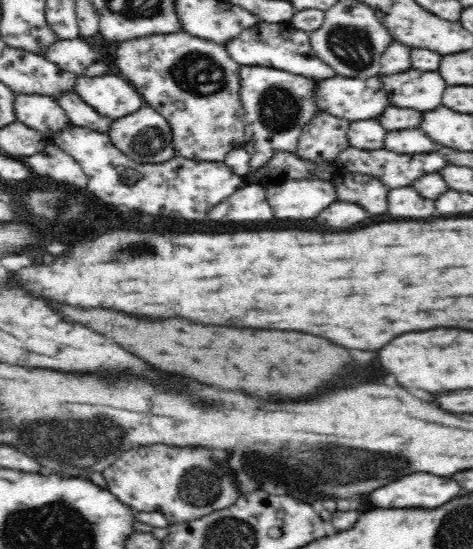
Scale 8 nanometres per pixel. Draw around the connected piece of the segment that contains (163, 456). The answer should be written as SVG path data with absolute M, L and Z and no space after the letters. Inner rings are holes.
M134 447L126 451L114 465L104 471L108 489L132 509L145 512L160 512L169 523L187 522L223 510L236 503L240 497L238 483L228 477L214 463L214 453L210 449L192 447ZM184 473L184 483L182 483Z

